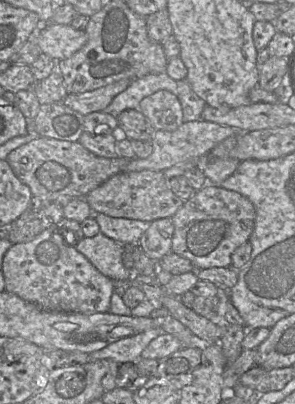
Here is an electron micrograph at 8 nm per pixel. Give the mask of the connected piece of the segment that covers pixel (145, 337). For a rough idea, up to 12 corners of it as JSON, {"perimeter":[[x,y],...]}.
{"perimeter":[[152,328],[122,338],[90,359],[113,360],[119,365],[135,363],[143,350],[163,331]]}

